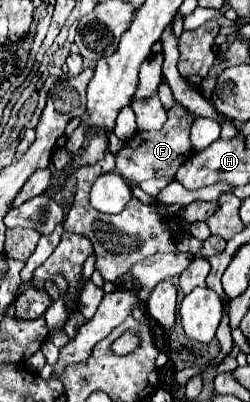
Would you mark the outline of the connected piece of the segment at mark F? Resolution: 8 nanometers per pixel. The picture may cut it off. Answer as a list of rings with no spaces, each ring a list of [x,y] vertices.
[[[174,102],[174,106],[168,110],[168,120],[160,130],[150,132],[136,132],[116,154],[116,170],[120,176],[124,176],[130,184],[140,184],[150,178],[164,178],[164,180],[176,180],[176,172],[182,166],[182,162],[194,154],[194,146],[190,142],[190,126],[198,116],[190,112],[186,106]]]

